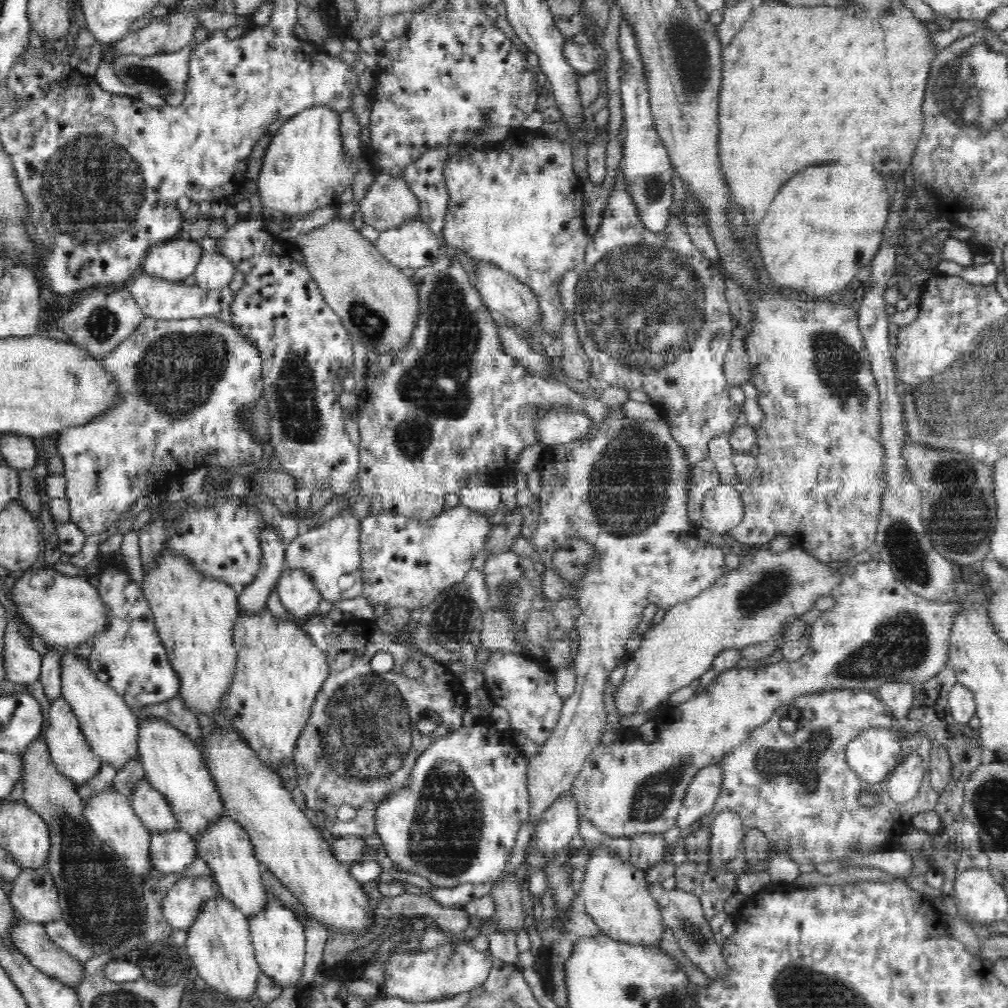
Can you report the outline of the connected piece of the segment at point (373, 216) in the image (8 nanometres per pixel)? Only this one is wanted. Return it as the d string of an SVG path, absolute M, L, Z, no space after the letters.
M382 172L359 202L364 224L378 231L420 221L420 203L404 179Z

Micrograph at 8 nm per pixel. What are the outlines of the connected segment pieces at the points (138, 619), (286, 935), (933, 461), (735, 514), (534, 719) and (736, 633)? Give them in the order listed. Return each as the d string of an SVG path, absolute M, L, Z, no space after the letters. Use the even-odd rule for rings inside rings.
M106 562L98 580L97 594L107 608L108 628L93 636L92 650L86 660L89 670L100 682L113 688L132 710L178 697L180 676L176 675L164 645L160 644L155 620L140 583L132 580L120 564Z
M268 891L266 908L249 917L248 924L255 960L263 974L272 977L282 990L292 988L299 993L302 989L299 981L305 964L305 926L300 923L297 914L281 904L272 891Z
M905 438L901 448L909 478L918 486L922 496L921 523L933 547L953 564L972 564L991 557L991 538L996 526L997 508L994 498L993 465L982 463L972 455L954 449L936 449Z
M719 483L717 488L705 492L700 526L714 531L717 539L738 526L743 516L743 496L733 485Z
M496 651L478 670L483 674L484 687L494 705L503 706L510 716L512 729L524 732L536 744L544 744L555 730L564 700L555 687L555 676L545 665L524 654Z
M790 548L786 552L760 552L756 560L752 562L742 562L738 570L728 570L724 572L724 575L718 577L708 588L704 588L696 596L690 597L688 600L677 602L672 608L660 613L658 619L651 624L651 629L641 638L641 645L637 650L628 654L627 662L624 664L626 667L626 674L624 674L624 680L622 684L614 690L613 697L615 706L617 708L617 716L620 714L634 714L635 712L650 712L650 710L664 705L665 700L672 694L672 692L682 688L683 686L694 685L698 681L698 678L704 674L705 671L712 667L714 659L720 652L728 649L740 649L744 646L750 646L752 644L759 644L760 642L769 642L770 640L776 641L776 638L784 632L784 624L788 620L794 620L798 616L802 616L804 612L808 612L814 602L820 598L820 596L828 596L830 592L835 591L836 586L842 582L842 574L838 574L836 568L830 568L828 562L820 562L820 558L814 558L812 553L809 553L800 548Z

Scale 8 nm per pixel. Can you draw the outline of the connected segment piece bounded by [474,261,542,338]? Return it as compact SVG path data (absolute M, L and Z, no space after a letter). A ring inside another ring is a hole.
M478 261L476 263L474 286L479 291L479 295L484 300L484 303L488 304L488 308L500 312L502 316L507 318L511 326L520 332L529 330L528 337L530 338L533 338L532 332L542 333L539 330L540 312L535 294L528 286L521 283L516 277L513 277L512 274L504 271L498 265Z

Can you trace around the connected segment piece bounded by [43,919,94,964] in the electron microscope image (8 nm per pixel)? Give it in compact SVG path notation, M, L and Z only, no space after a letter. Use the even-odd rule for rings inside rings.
M56 920L44 923L44 930L52 942L64 951L80 959L86 964L87 960L93 955L94 948L88 942L80 940L79 935L72 930L71 924L68 921Z

